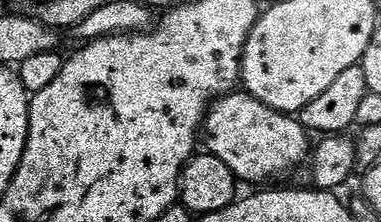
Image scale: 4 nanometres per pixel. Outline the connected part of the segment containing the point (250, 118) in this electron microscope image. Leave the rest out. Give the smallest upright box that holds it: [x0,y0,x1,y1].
[204,93,312,185]

